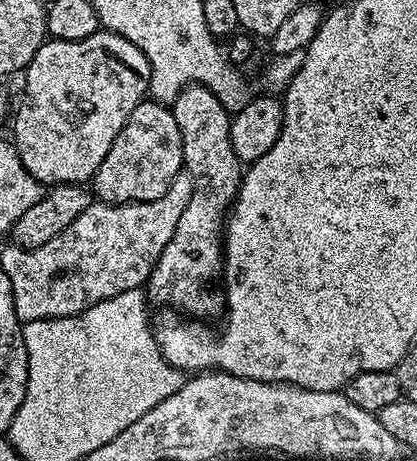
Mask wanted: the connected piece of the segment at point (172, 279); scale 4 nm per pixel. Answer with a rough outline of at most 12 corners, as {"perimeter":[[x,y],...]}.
{"perimeter":[[207,85],[170,108],[192,194],[146,293],[226,309],[222,230],[240,189],[230,110]]}

